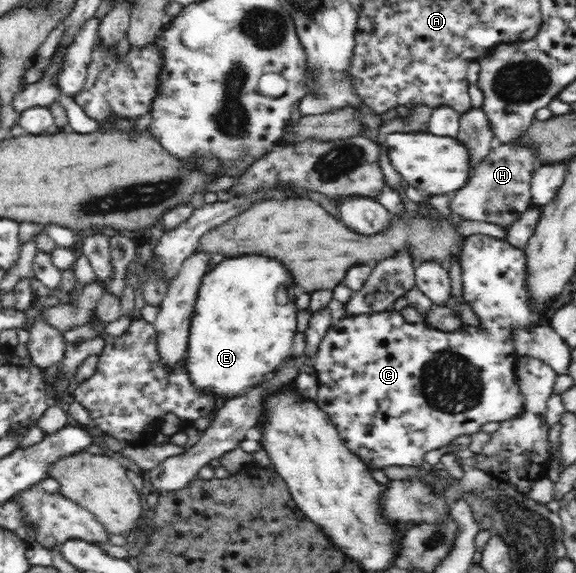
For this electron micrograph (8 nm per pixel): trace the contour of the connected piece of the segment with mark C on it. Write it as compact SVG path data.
M473 234L465 236L459 243L460 265L462 266L463 297L470 308L478 316L478 325L464 324L454 331L442 331L430 328L424 322L407 322L405 317L398 310L382 310L378 313L366 313L350 318L334 320L330 329L325 333L324 339L319 343L314 356L309 364L313 367L318 380L318 391L315 403L326 412L330 420L336 425L339 436L344 445L351 451L358 454L372 471L382 471L392 465L404 465L404 467L420 467L424 462L424 455L433 449L438 449L442 445L450 445L454 439L461 435L472 435L481 431L482 426L490 421L508 421L526 411L526 398L522 394L520 386L515 381L513 375L514 366L517 362L516 348L514 348L514 337L518 329L533 328L540 325L543 314L534 308L533 297L529 288L529 269L526 266L525 248L510 244L506 239L494 238L483 234Z

